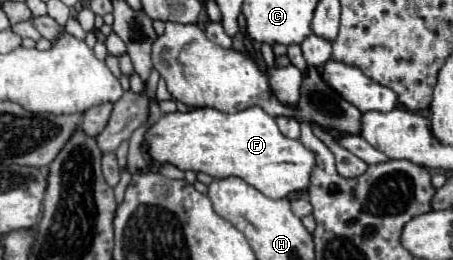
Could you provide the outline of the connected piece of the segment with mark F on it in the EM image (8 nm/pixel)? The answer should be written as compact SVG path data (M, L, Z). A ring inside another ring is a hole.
M200 107L186 113L166 113L144 133L148 155L156 163L170 163L182 171L206 173L214 179L240 177L270 199L282 199L290 191L306 191L314 153L300 141L288 139L278 131L274 117L260 107L238 113L220 113Z

